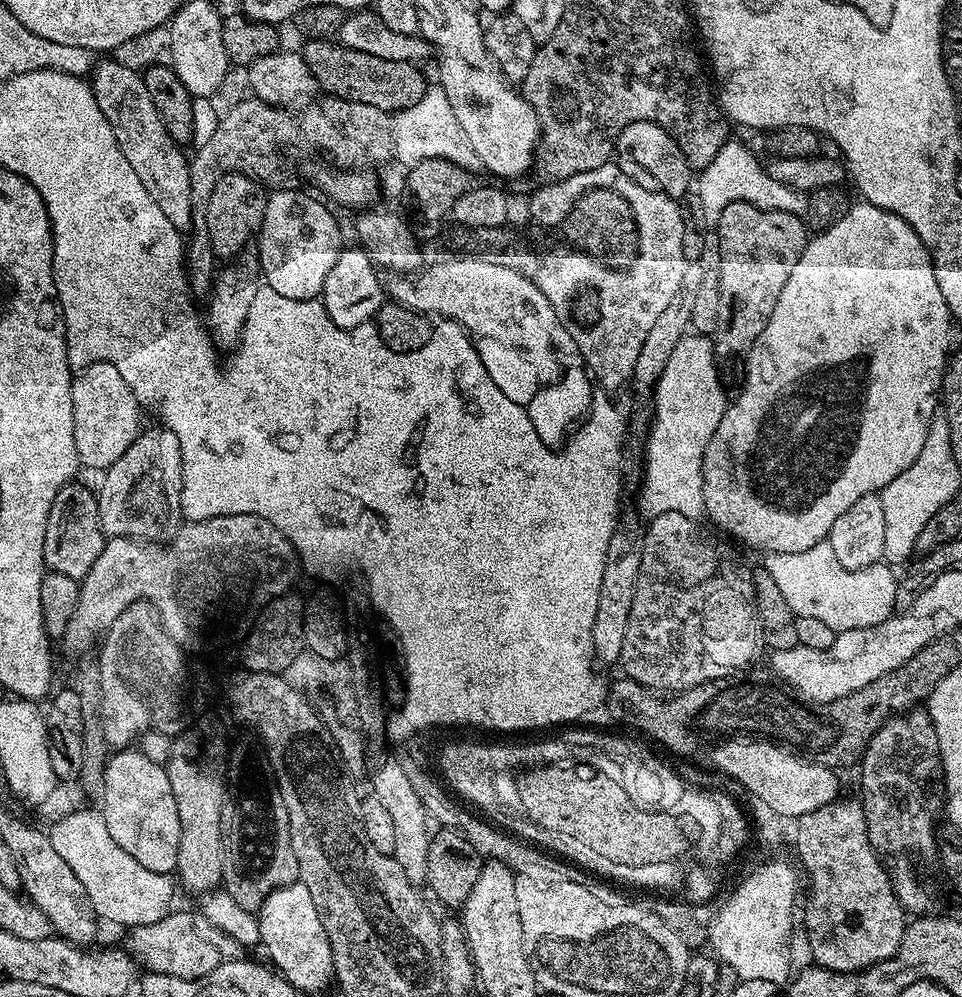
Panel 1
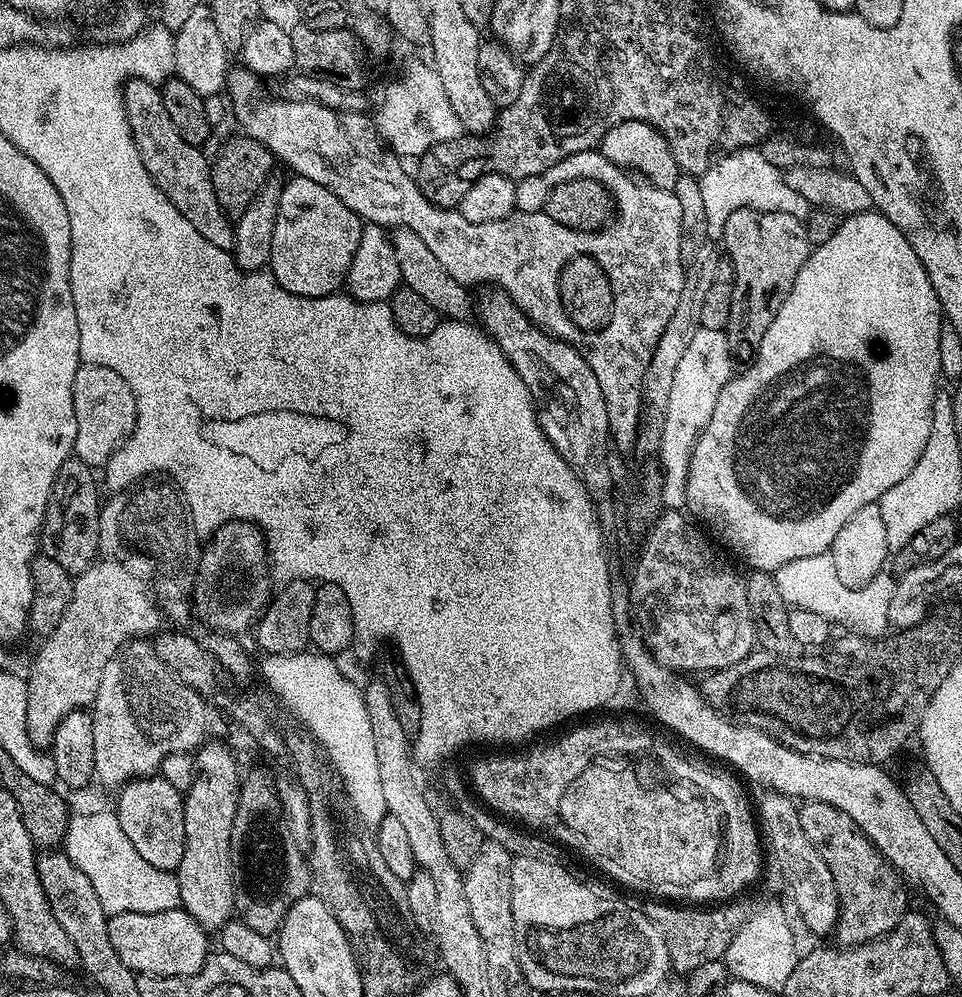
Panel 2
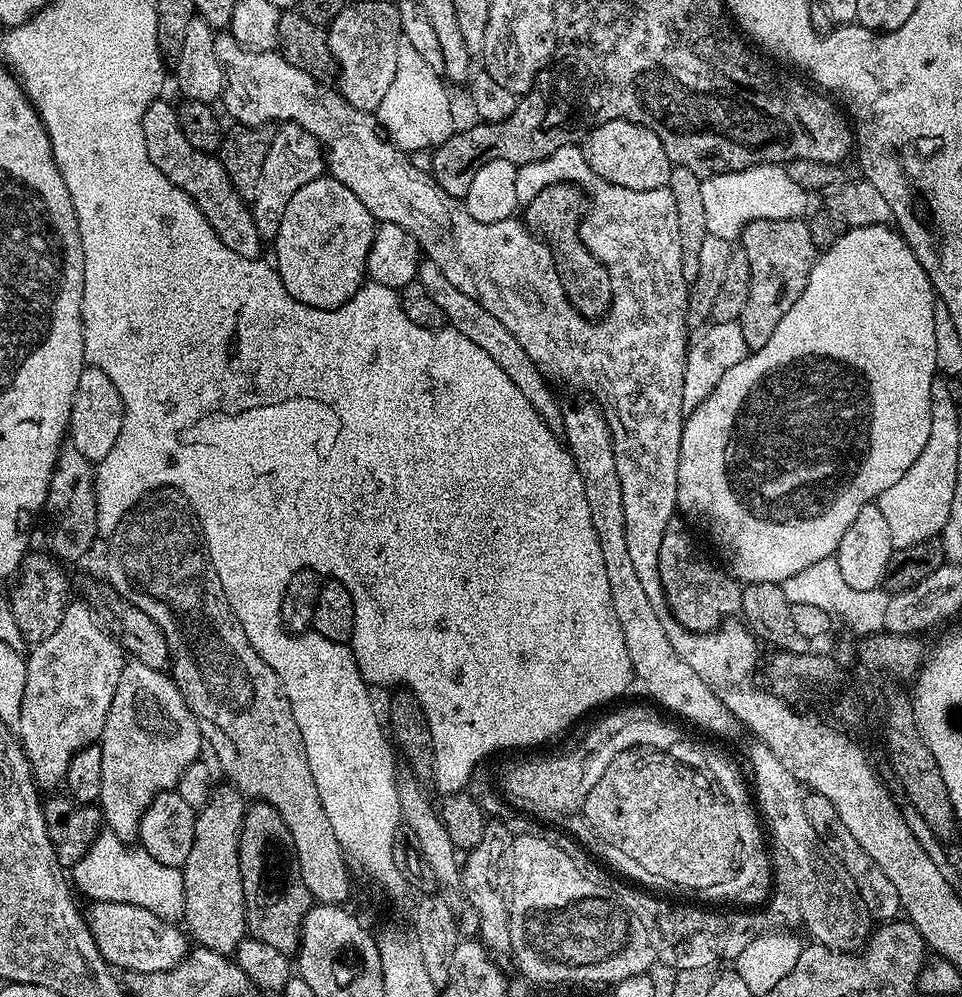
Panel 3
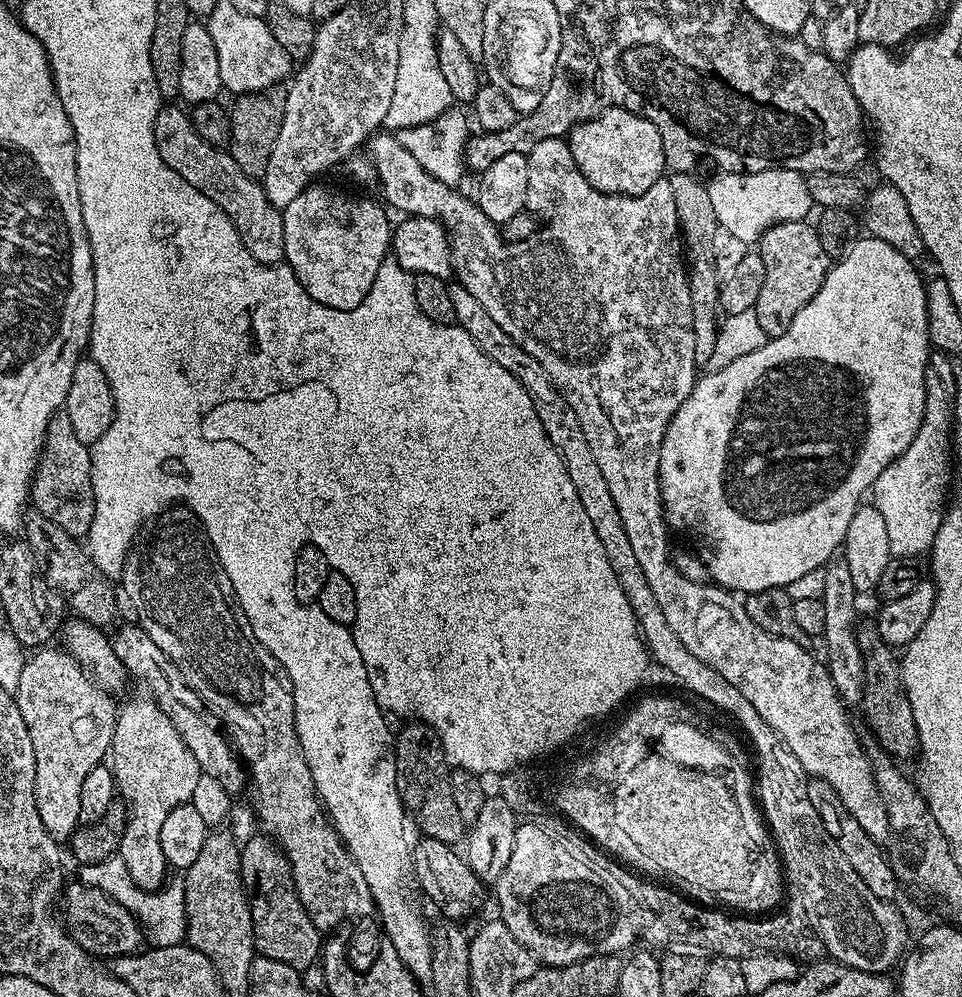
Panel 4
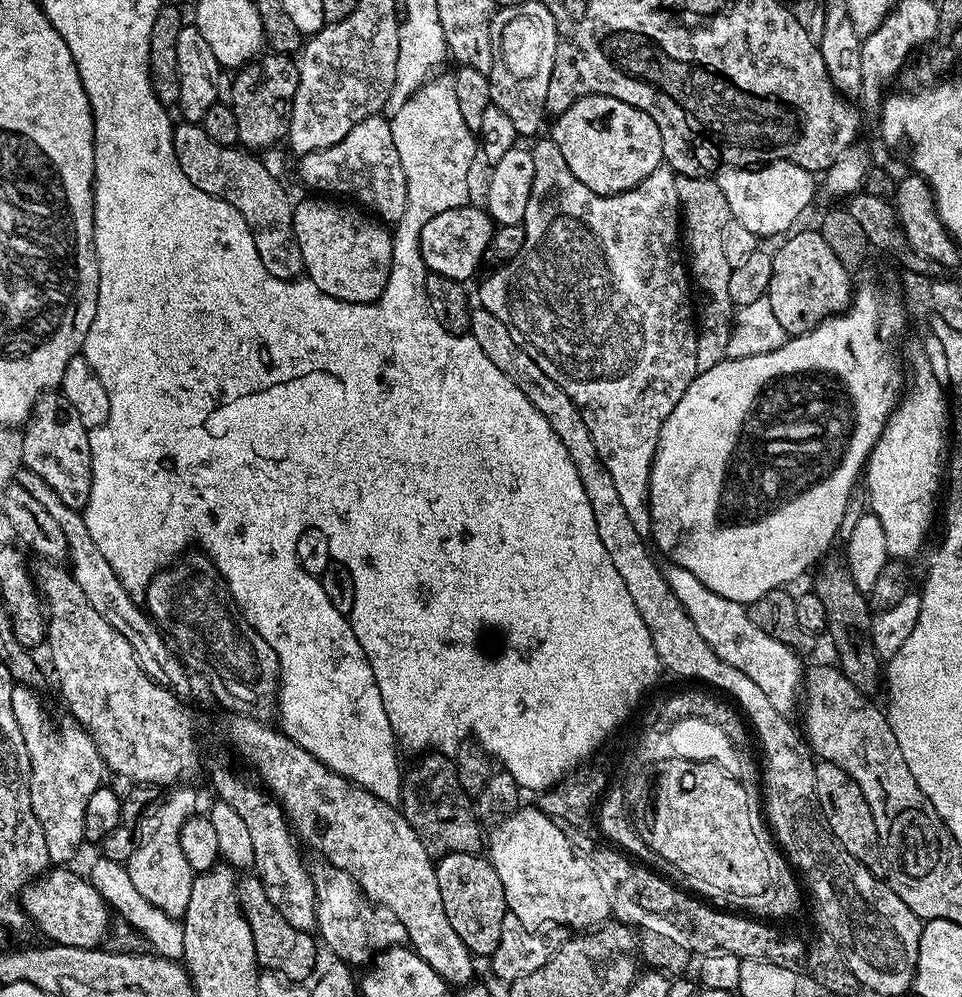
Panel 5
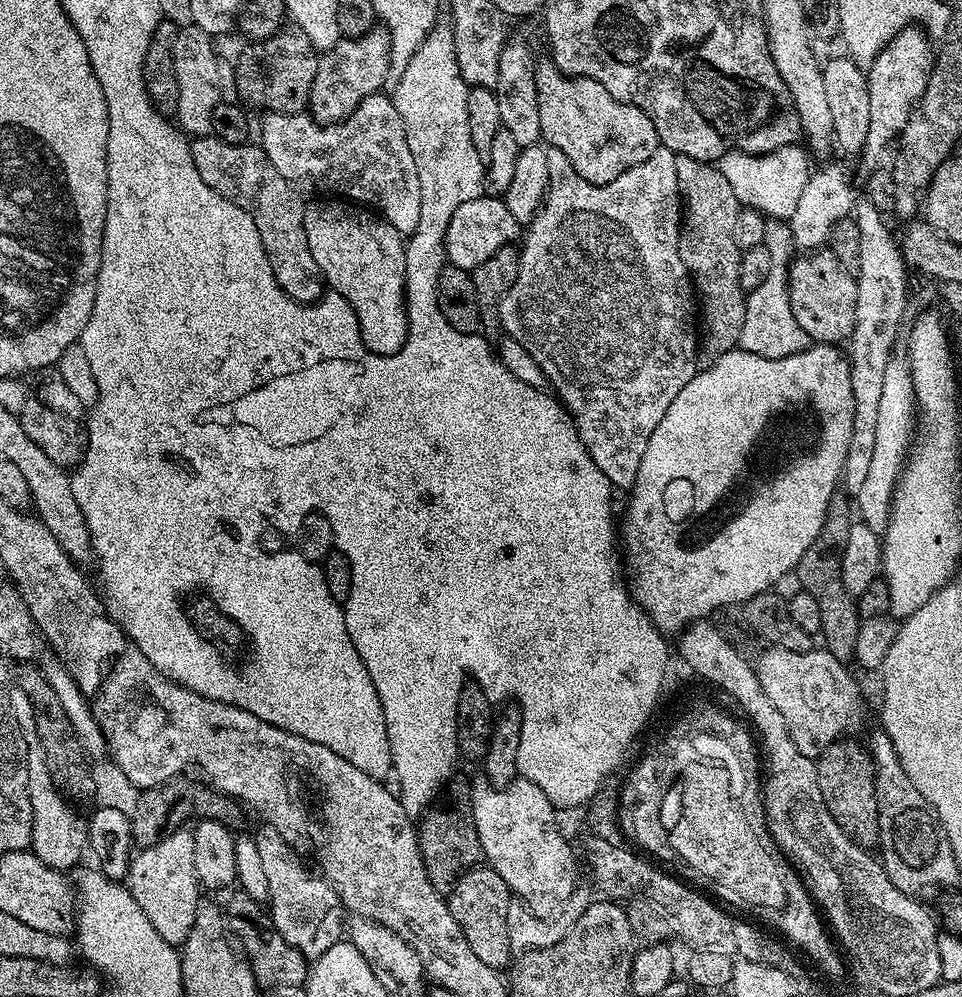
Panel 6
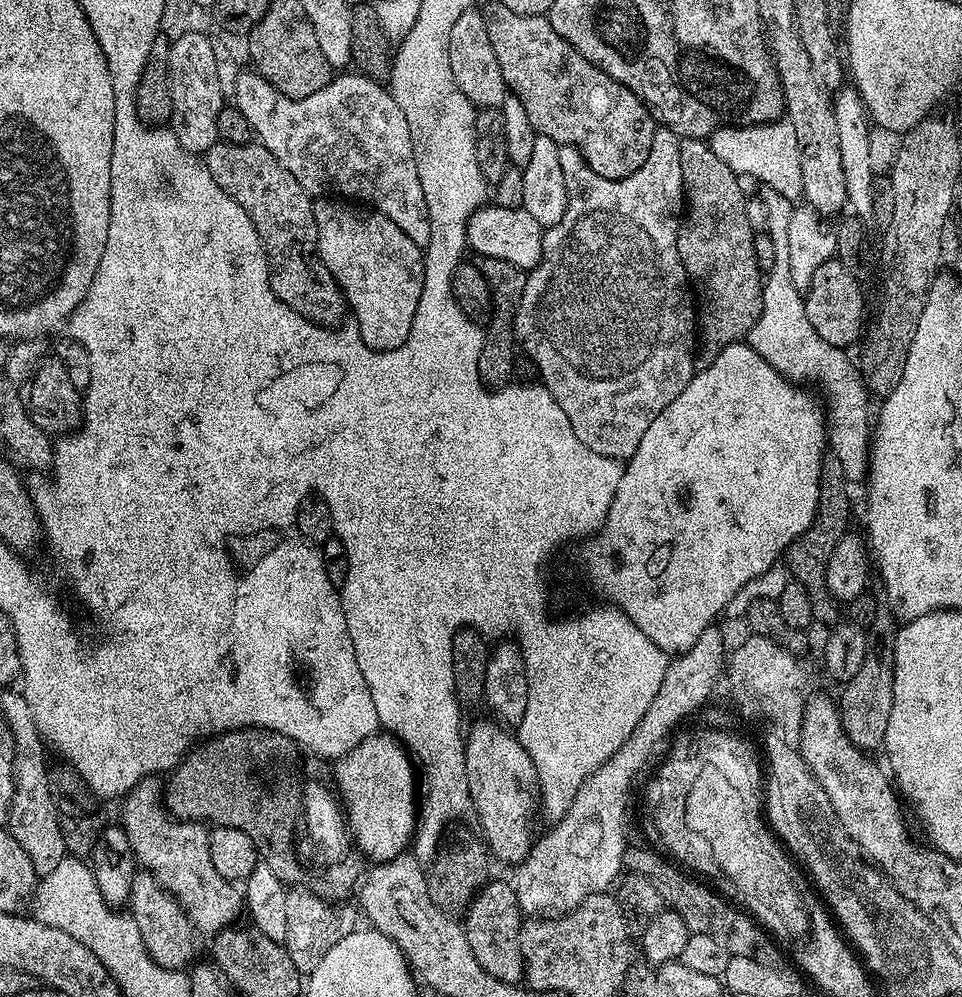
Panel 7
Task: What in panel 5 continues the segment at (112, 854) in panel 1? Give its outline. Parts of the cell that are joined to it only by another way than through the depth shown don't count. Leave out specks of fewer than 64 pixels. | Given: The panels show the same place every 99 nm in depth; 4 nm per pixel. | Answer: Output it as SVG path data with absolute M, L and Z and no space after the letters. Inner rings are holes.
M97 858L92 864L90 873L92 885L102 894L102 898L109 907L116 911L138 932L144 935L144 940L149 949L155 955L167 960L184 959L184 926L177 917L166 914L158 910L158 906L150 906L142 894L138 894L138 889L134 887L134 882L130 882L130 874L127 867L118 860L106 860Z

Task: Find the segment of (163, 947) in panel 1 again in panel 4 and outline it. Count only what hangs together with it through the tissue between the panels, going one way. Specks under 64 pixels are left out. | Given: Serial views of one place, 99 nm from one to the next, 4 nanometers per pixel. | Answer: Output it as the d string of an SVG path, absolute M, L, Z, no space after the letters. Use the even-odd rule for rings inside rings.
M79 882L69 883L63 889L63 903L68 903L68 920L66 916L66 924L70 929L72 937L78 942L78 946L82 946L93 956L97 958L115 958L117 956L134 956L137 955L145 947L146 937L140 923L136 921L126 910L126 906L122 906L118 902L114 902L114 898L110 898L106 894L102 894L102 890L91 888L88 884Z

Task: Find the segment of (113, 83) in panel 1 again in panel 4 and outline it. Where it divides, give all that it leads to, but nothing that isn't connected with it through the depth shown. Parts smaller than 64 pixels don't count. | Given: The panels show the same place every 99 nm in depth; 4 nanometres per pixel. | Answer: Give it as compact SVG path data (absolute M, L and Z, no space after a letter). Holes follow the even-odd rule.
M164 106L156 116L154 142L162 162L166 162L170 170L190 182L190 186L206 194L210 202L214 202L229 216L246 250L250 250L259 264L283 265L284 217L281 209L275 208L270 198L266 198L264 185L259 179L247 176L240 169L238 162L234 162L231 151L211 148L202 138L198 138L191 115L183 107L180 108Z

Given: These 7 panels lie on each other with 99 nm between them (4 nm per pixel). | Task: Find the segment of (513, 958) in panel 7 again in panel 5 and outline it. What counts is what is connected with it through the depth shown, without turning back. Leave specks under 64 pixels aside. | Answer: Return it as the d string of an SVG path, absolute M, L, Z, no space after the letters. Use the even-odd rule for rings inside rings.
M477 853L446 855L437 861L436 877L438 890L441 891L442 908L450 926L462 938L473 957L490 958L497 949L502 934L502 921L508 911L502 880L492 862Z

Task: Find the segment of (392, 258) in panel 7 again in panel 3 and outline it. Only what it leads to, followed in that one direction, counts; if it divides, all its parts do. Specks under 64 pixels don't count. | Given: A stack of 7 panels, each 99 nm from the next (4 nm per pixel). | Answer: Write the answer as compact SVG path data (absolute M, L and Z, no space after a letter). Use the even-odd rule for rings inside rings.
M325 174L314 178L314 182L306 182L306 186L302 186L302 190L298 190L298 194L286 202L286 214L282 214L282 226L278 226L274 241L274 267L292 298L311 308L337 308L354 298L366 280L368 255L377 223L370 210L362 206L358 194L354 194L354 190L346 190L346 186L342 186L342 182L338 182L332 175Z

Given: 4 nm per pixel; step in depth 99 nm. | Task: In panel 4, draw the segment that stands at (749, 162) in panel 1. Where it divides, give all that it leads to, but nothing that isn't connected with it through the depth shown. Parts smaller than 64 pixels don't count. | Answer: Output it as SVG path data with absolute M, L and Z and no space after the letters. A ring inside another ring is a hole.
M767 168L761 172L743 174L722 172L713 175L706 187L710 194L710 203L714 206L717 225L730 230L730 234L742 238L742 242L749 246L755 245L770 226L803 220L809 215L807 212L814 208L805 177L785 168Z

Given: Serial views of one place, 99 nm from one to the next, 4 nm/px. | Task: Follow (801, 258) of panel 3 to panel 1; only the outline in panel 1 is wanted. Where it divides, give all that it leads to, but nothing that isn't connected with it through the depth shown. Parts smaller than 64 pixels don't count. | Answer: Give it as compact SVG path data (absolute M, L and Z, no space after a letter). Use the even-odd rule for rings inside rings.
M737 200L722 210L714 225L714 244L720 247L720 323L714 333L717 357L743 357L752 351L809 239L809 229L797 213L762 210Z

